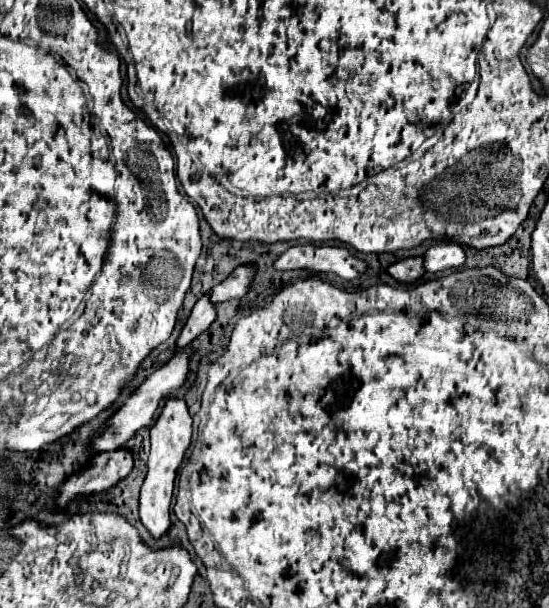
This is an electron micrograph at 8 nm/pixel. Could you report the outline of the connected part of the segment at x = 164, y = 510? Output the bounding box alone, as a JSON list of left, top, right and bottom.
[140,398,192,538]

